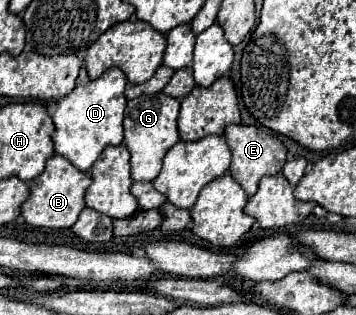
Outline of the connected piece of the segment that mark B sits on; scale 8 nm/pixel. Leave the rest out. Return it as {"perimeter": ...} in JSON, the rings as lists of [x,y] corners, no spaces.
{"perimeter":[[[53,155],[45,163],[45,171],[39,177],[35,177],[35,181],[31,183],[31,195],[23,203],[21,215],[33,227],[67,229],[77,221],[79,213],[83,211],[85,191],[87,191],[89,185],[91,185],[91,175],[89,173],[77,171],[71,161],[65,161],[65,157]]]}

